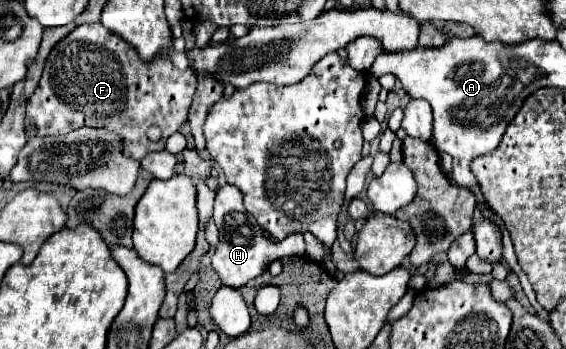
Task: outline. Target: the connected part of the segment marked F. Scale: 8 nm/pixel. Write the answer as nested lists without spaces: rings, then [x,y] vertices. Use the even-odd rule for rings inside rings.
[[[100,22],[82,24],[74,28],[66,38],[62,38],[50,52],[40,84],[26,104],[26,126],[36,126],[36,136],[62,136],[70,130],[90,126],[90,128],[108,128],[116,132],[122,140],[122,154],[142,160],[148,152],[164,150],[164,144],[170,134],[178,132],[180,126],[188,120],[188,110],[196,92],[196,72],[194,68],[178,70],[168,56],[158,56],[146,64],[130,44],[118,40],[118,36],[106,32]],[[150,126],[162,128],[162,138],[150,142],[146,130]]]

